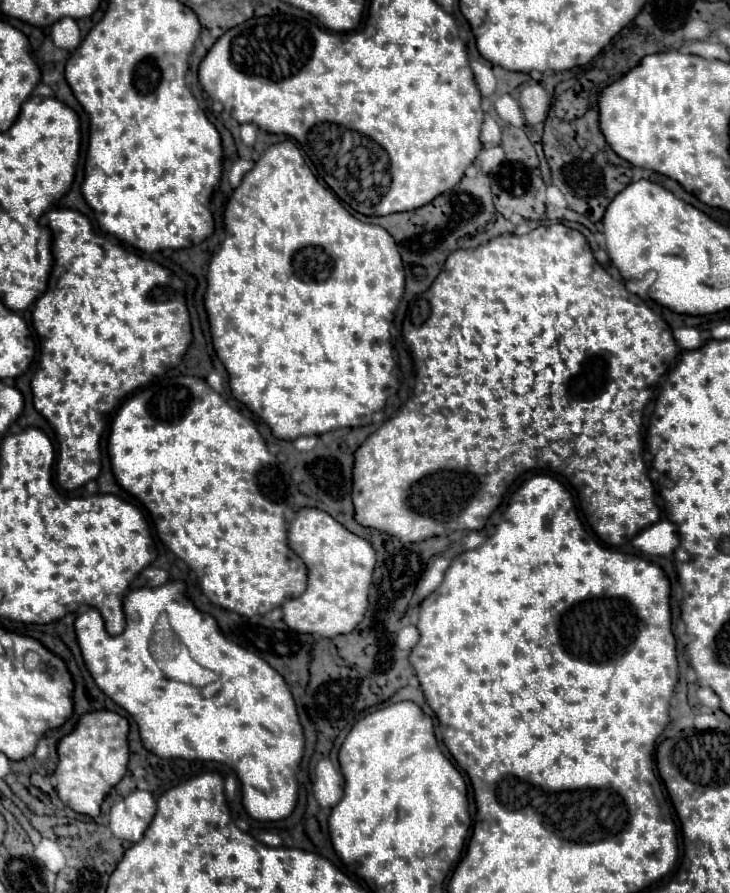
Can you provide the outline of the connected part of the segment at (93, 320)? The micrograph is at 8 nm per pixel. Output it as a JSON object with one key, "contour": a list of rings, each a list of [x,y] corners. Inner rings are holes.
{"contour":[[[49,209],[39,223],[53,233],[53,271],[47,291],[33,303],[33,329],[39,337],[39,367],[47,375],[31,379],[33,405],[47,419],[55,431],[59,459],[57,483],[65,491],[87,485],[99,475],[101,451],[99,441],[121,401],[125,401],[139,387],[153,377],[173,369],[191,343],[191,323],[183,301],[185,283],[169,269],[155,261],[143,259],[135,253],[113,245],[107,237],[97,235],[85,215],[73,209]]]}

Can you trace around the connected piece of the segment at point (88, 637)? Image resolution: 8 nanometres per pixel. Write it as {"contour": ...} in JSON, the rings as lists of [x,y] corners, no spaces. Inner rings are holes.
{"contour":[[[167,583],[155,589],[141,587],[127,593],[123,599],[127,627],[117,637],[107,635],[97,609],[91,607],[85,613],[81,613],[75,619],[75,633],[77,633],[77,643],[81,647],[81,655],[87,665],[87,671],[95,679],[97,687],[133,717],[133,721],[139,727],[141,743],[147,751],[167,759],[181,757],[181,759],[203,759],[203,761],[225,763],[241,779],[241,803],[253,819],[257,821],[285,819],[295,809],[295,803],[297,803],[295,767],[299,765],[303,757],[303,745],[305,745],[303,727],[297,717],[293,695],[287,683],[283,681],[283,677],[275,669],[271,669],[269,663],[265,663],[255,653],[221,637],[215,619],[209,617],[207,613],[197,611],[193,603],[185,599],[183,589],[185,589],[183,583]]]}

